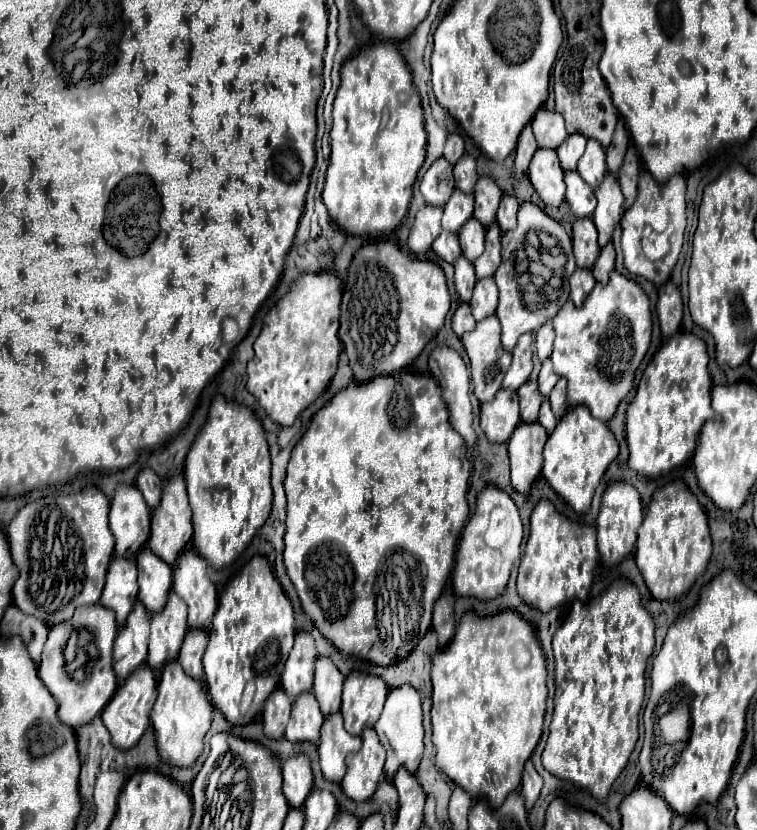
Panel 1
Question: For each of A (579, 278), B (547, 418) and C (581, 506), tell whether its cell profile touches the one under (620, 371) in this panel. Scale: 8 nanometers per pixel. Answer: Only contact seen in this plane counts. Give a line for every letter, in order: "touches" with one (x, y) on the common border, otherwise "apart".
A: touches (584, 300)
B: apart
C: touches (590, 412)

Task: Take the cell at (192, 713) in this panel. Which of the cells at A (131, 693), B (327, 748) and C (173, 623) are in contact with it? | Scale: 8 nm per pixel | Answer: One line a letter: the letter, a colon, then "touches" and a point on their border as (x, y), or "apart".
A: touches (153, 702)
B: apart
C: touches (164, 665)

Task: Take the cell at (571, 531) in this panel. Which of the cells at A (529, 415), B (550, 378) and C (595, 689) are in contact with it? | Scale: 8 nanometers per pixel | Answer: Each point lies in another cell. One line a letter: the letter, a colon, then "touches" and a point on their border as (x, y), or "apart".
A: apart
B: apart
C: touches (580, 601)

